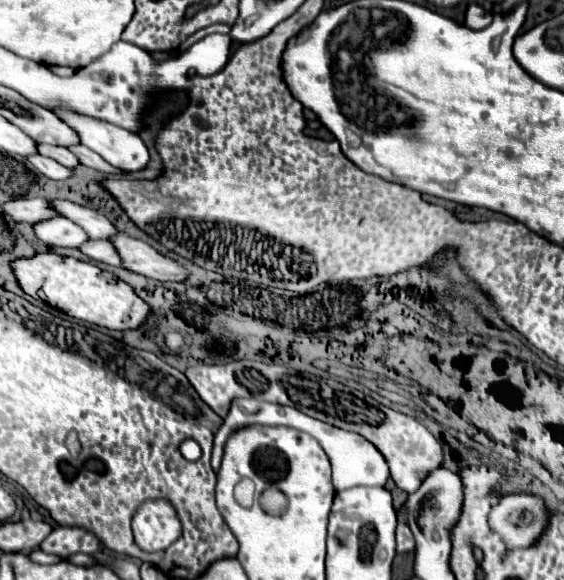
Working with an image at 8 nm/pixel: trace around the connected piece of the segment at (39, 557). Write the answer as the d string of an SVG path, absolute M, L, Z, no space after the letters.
M34 550L34 552L30 552L30 556L28 556L32 562L36 562L36 564L56 564L56 562L60 562L62 558L56 558L56 556L52 556L52 554L44 554L42 550Z

